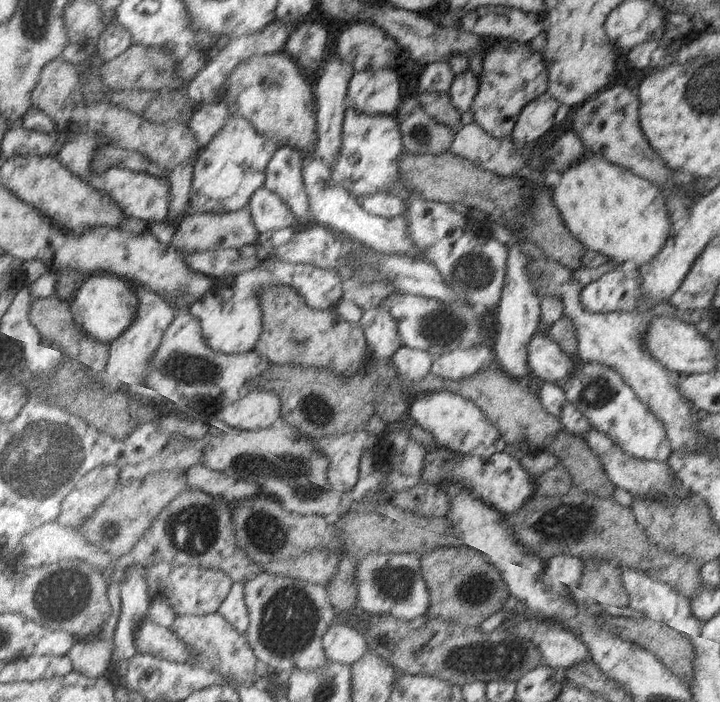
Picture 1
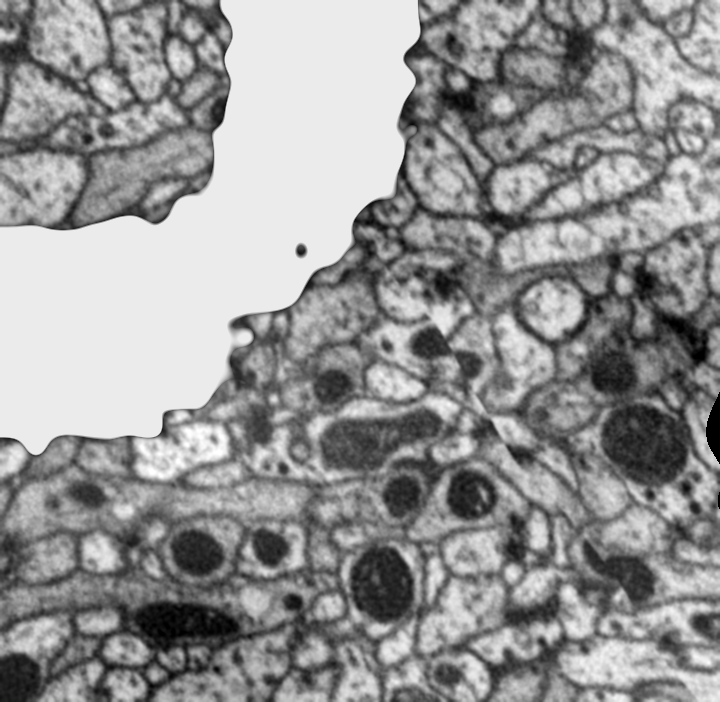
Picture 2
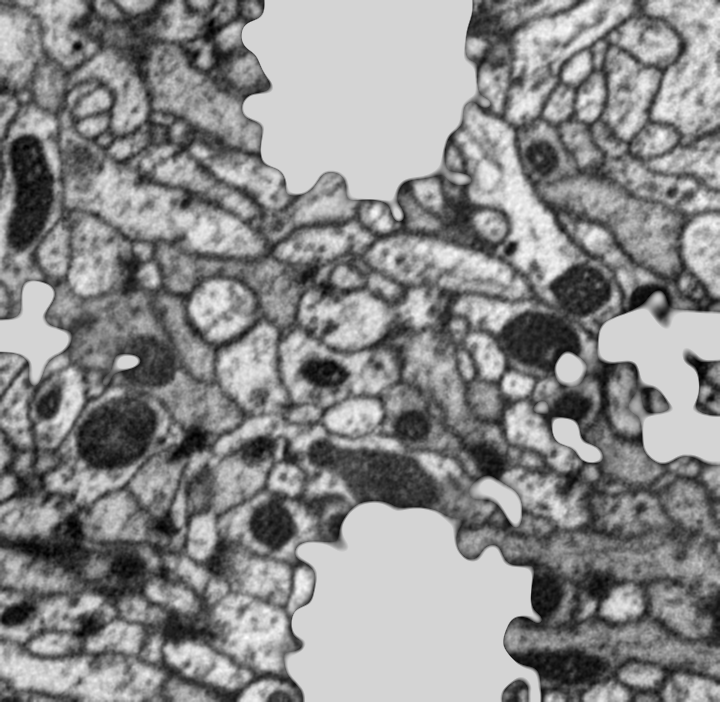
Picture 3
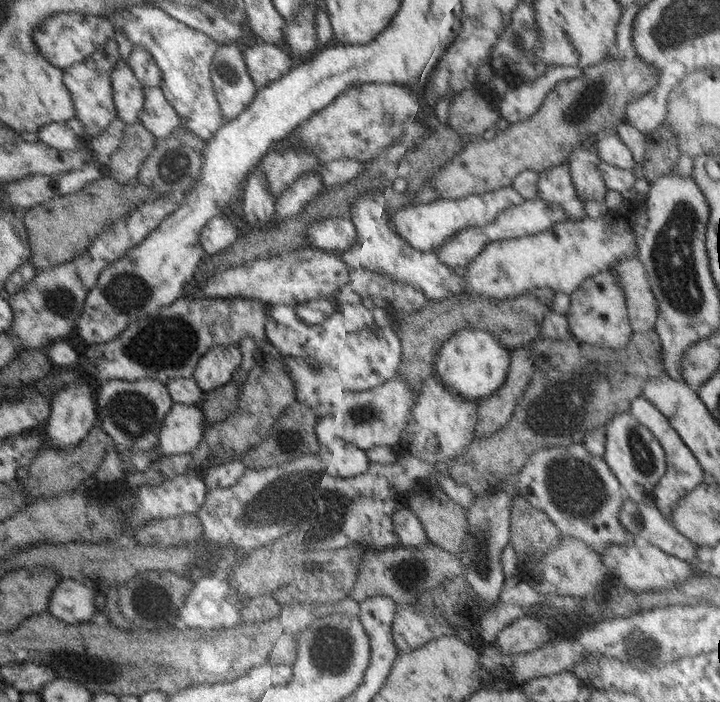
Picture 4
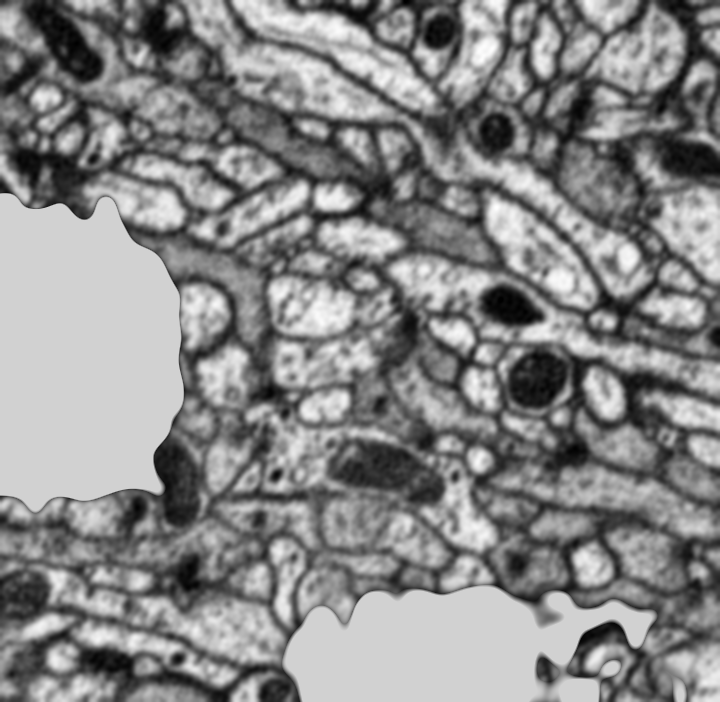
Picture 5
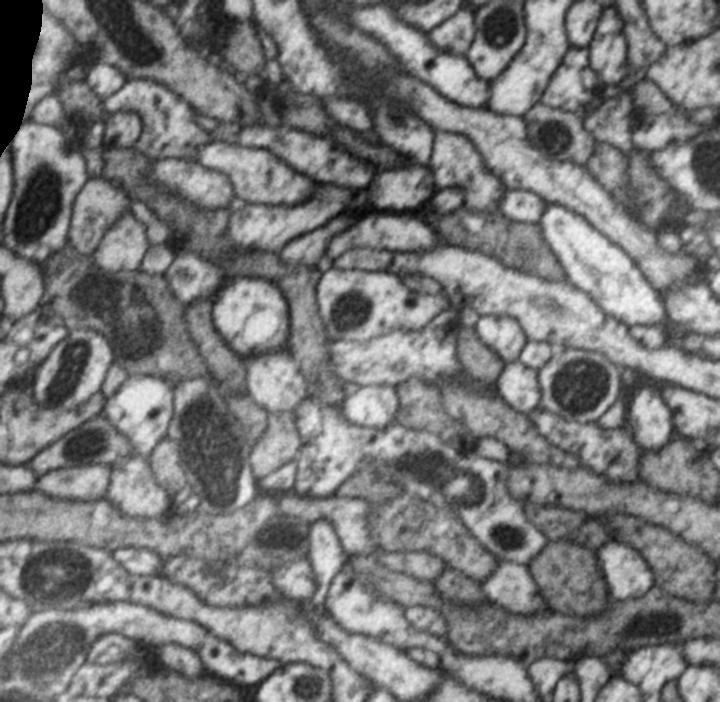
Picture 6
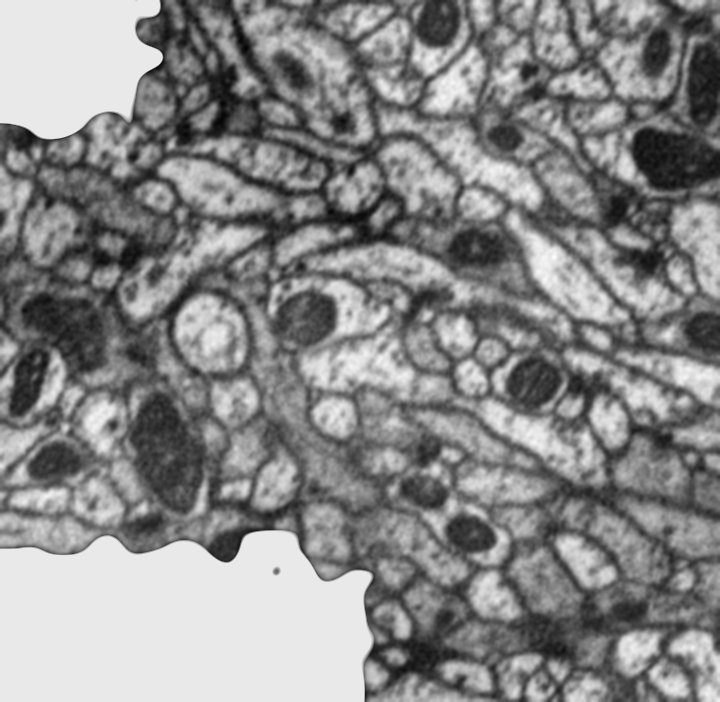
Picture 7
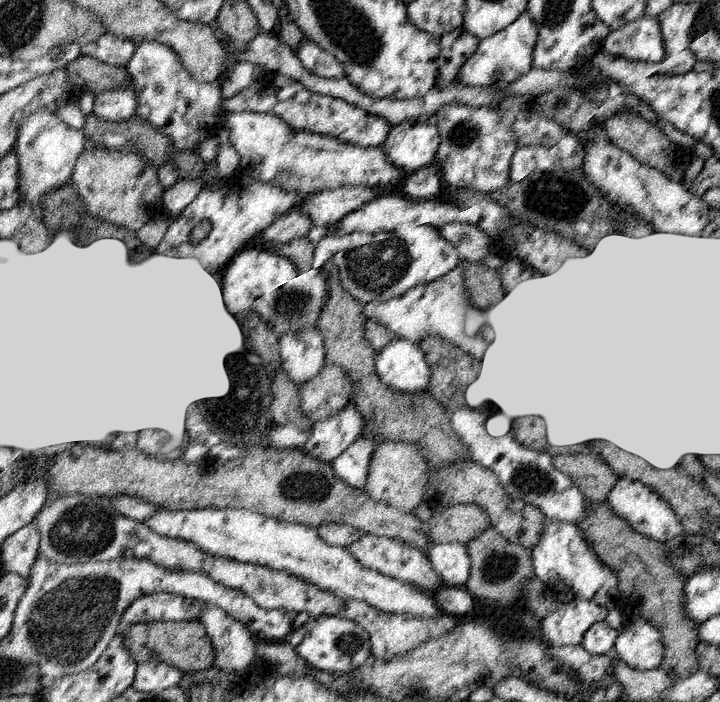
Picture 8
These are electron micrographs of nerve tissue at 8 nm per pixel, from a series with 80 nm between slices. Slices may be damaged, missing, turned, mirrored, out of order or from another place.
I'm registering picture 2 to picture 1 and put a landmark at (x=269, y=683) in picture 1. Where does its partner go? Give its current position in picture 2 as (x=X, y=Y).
(x=405, y=644)

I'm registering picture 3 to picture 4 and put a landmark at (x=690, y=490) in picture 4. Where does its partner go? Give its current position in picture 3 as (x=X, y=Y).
(x=3, y=430)

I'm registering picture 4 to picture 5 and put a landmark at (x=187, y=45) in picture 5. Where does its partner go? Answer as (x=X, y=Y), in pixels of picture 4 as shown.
(x=473, y=100)

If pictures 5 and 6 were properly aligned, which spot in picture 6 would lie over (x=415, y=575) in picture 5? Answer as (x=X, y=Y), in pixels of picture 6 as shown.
(x=451, y=575)

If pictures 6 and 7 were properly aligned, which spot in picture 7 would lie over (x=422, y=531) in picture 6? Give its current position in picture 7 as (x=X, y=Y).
(x=384, y=533)

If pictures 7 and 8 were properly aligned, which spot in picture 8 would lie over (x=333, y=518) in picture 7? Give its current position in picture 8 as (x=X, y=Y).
(x=396, y=462)

